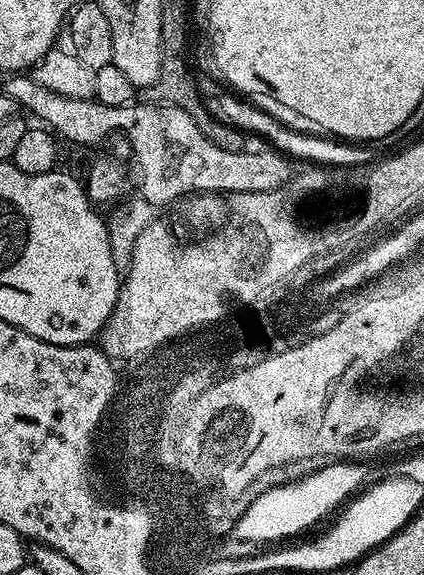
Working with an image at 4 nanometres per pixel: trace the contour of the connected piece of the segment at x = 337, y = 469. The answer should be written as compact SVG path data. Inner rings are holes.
M359 461L331 463L325 470L326 475L323 471L317 471L292 483L269 488L249 505L237 521L233 535L245 541L271 545L275 543L274 539L287 539L290 535L301 534L306 527L311 527L318 519L325 518L334 507L342 508L364 486L363 478L367 471L363 465ZM325 476L327 480L323 480Z

